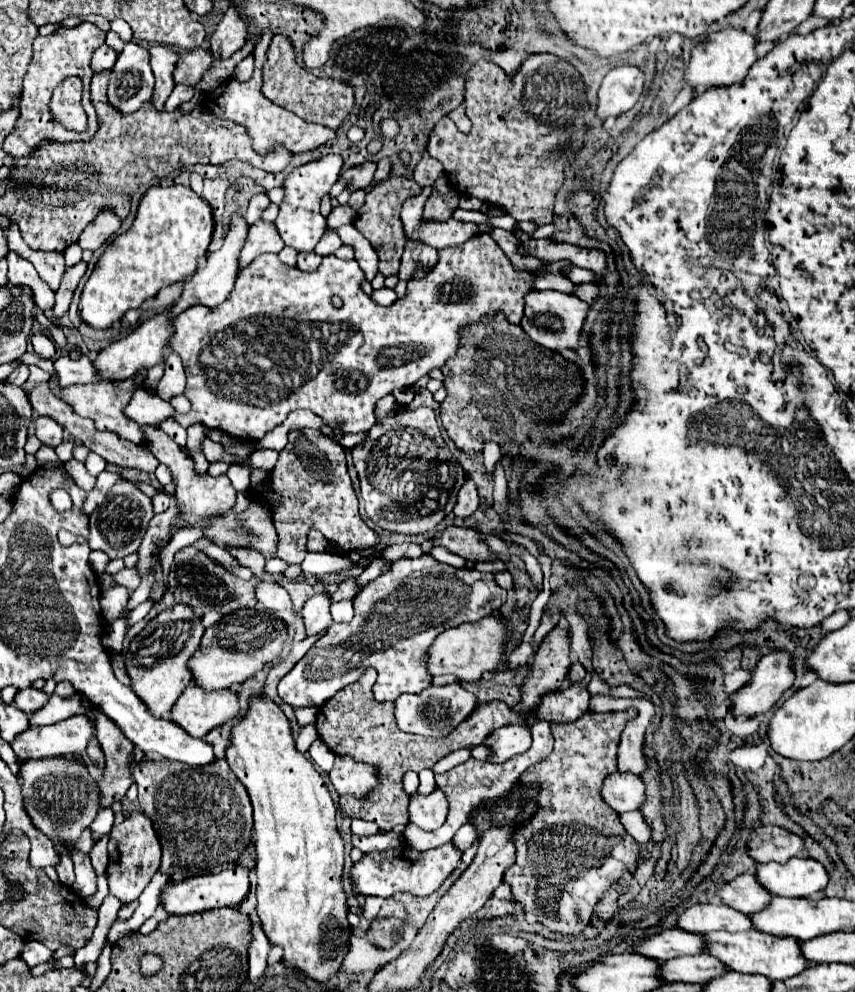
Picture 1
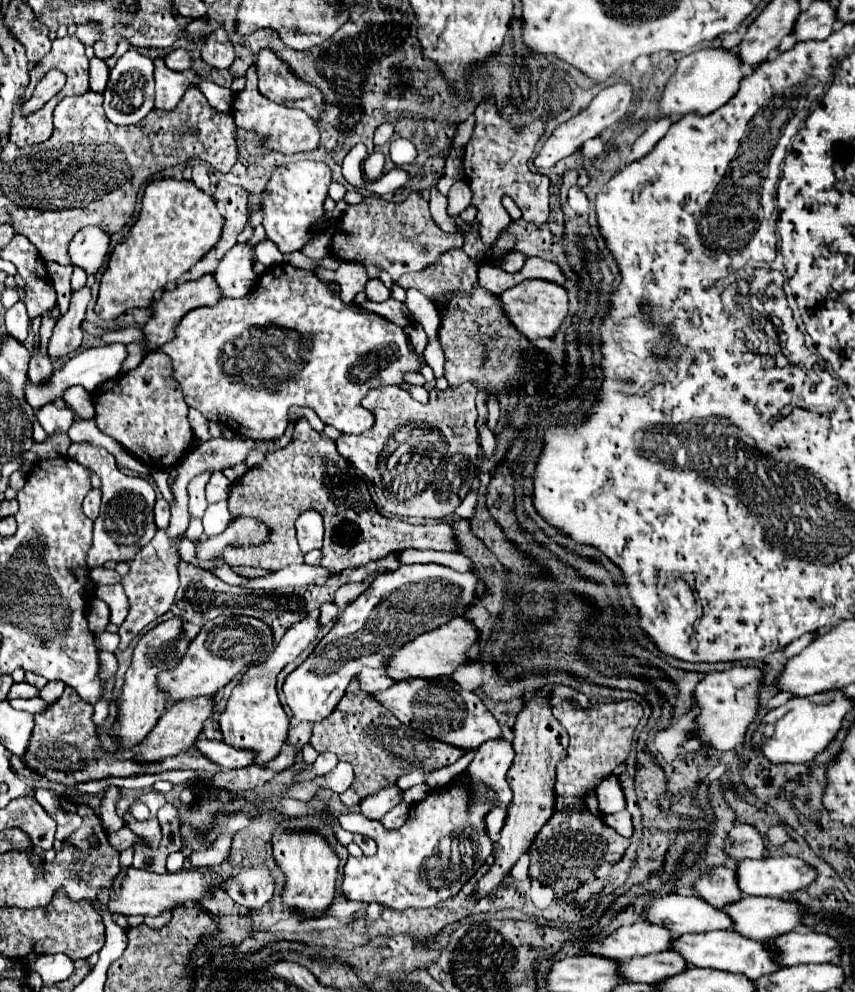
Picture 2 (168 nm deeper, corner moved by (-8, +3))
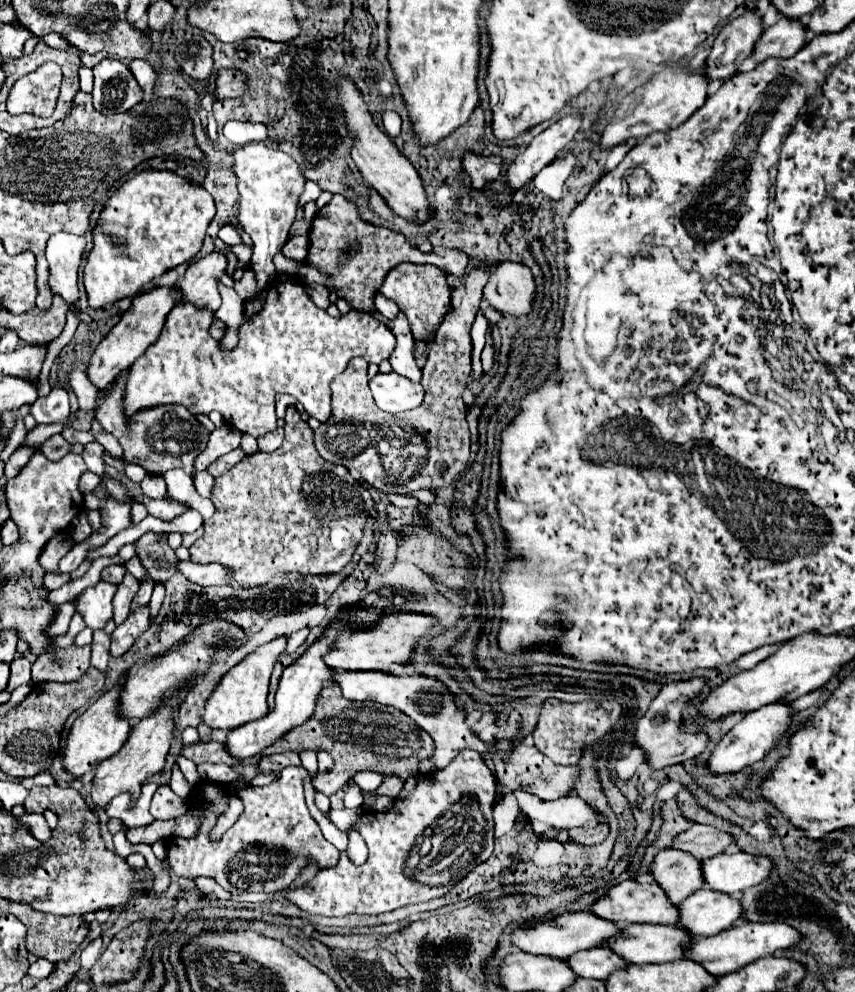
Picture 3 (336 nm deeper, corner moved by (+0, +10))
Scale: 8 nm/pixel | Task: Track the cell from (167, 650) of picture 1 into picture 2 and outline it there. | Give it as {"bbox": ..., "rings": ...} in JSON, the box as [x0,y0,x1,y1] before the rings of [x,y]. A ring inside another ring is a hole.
{"bbox":[111,617,189,749],"rings":[[[171,617],[159,625],[155,625],[151,631],[147,631],[135,645],[131,667],[125,673],[125,685],[123,685],[123,697],[119,703],[119,719],[115,727],[111,729],[111,735],[123,743],[125,749],[135,747],[147,733],[155,727],[161,713],[167,705],[167,695],[161,691],[157,683],[157,675],[167,669],[175,669],[181,663],[181,657],[187,653],[189,641],[183,639],[183,621],[179,617]]]}

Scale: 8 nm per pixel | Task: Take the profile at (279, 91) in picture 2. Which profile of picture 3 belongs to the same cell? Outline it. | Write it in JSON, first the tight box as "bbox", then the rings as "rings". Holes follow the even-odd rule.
{"bbox":[215,70,245,100],"rings":[[[219,70],[215,80],[215,98],[225,100],[233,96],[241,96],[245,90],[245,84],[241,84],[241,72],[233,70]]]}

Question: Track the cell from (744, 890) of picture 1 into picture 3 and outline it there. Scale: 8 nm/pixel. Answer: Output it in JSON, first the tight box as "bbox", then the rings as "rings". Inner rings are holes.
{"bbox":[649,848,703,904],"rings":[[[671,848],[661,850],[655,856],[649,864],[649,874],[673,904],[679,904],[689,892],[703,886],[699,860],[693,860],[693,856],[681,856],[681,852],[673,852]]]}

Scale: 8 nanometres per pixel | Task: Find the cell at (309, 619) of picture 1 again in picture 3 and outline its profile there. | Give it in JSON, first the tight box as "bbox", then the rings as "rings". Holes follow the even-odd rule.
{"bbox":[203,638,287,730],"rings":[[[277,638],[265,646],[259,646],[253,654],[245,656],[239,664],[235,664],[227,674],[223,674],[219,686],[213,690],[213,694],[205,702],[205,712],[203,712],[203,722],[209,728],[217,730],[233,730],[239,728],[247,722],[259,720],[269,712],[267,706],[267,688],[269,688],[269,676],[273,670],[273,664],[277,656],[283,654],[287,640]]]}

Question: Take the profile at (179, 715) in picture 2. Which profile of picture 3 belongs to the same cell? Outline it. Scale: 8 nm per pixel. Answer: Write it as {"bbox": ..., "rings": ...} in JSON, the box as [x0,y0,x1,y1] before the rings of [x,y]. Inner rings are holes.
{"bbox":[91,708,173,808],"rings":[[[161,708],[155,714],[143,718],[133,728],[127,742],[121,746],[121,750],[97,766],[97,772],[93,778],[93,788],[91,788],[91,800],[93,800],[95,808],[105,808],[115,796],[119,796],[123,792],[131,794],[129,806],[133,806],[141,794],[143,782],[163,770],[165,756],[167,756],[169,744],[171,744],[171,736],[173,736],[173,708]]]}

